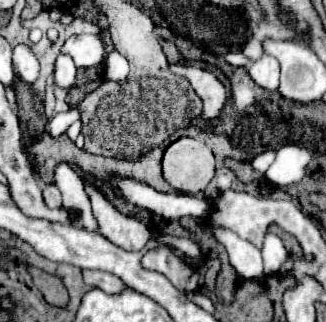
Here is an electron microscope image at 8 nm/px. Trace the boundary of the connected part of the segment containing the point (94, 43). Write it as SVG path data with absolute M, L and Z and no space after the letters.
M81 35L65 41L63 53L71 55L77 67L93 67L105 59L105 41L99 35Z

